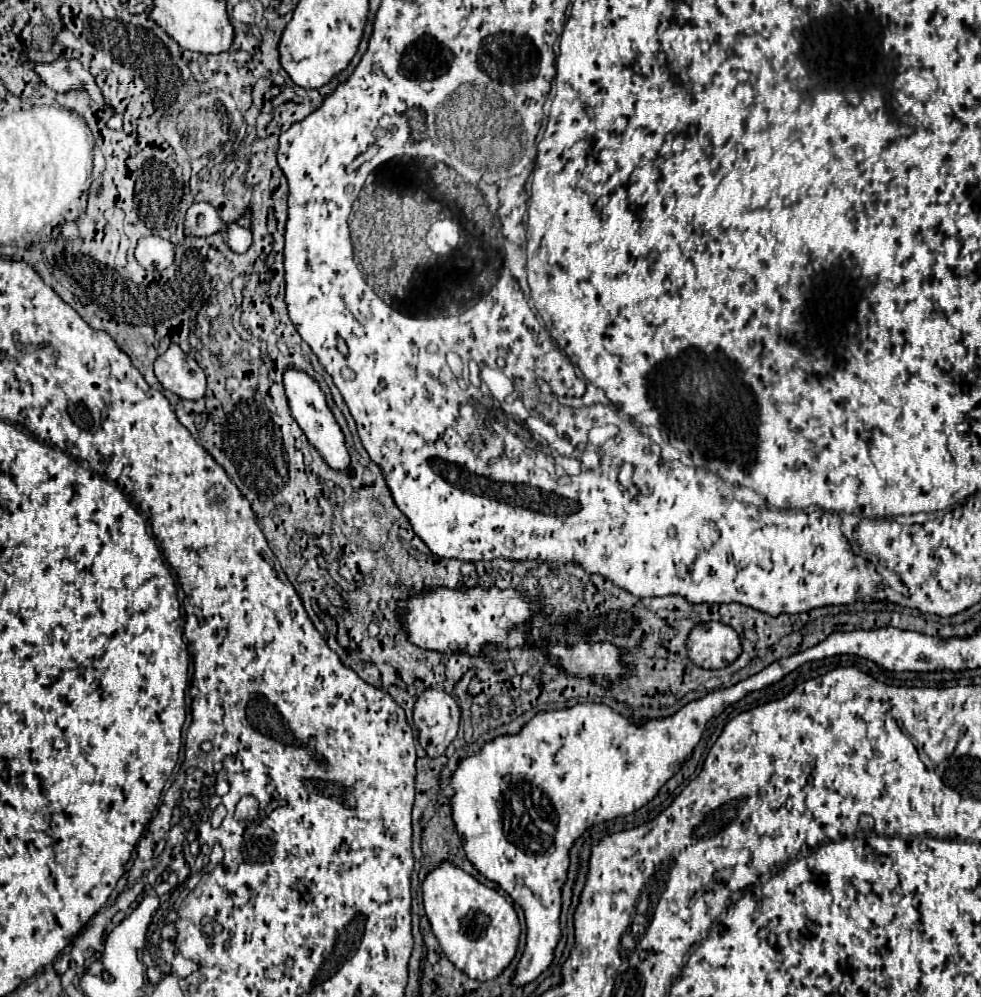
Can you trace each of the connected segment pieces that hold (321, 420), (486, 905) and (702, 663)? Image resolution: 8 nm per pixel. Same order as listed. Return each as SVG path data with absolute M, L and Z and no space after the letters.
M285 369L283 373L283 387L285 387L285 395L287 395L287 401L289 401L289 411L291 411L291 417L297 421L297 425L303 429L307 441L317 449L317 453L321 455L321 459L335 471L343 471L349 467L349 449L345 445L345 435L337 423L337 419L333 417L329 405L327 405L327 399L325 399L325 393L321 391L319 383L307 375L305 371L299 371L299 369Z
M443 861L427 873L423 881L423 905L447 959L471 979L489 981L515 957L521 927L513 905L451 861Z
M701 623L687 637L687 655L697 667L721 669L741 655L741 641L725 623Z

